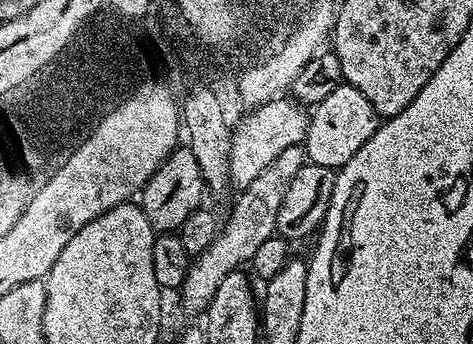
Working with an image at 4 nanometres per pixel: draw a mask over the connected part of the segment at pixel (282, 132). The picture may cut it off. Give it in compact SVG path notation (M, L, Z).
M289 95L276 97L274 101L268 101L262 105L250 108L248 112L249 114L238 125L236 123L232 126L230 179L238 190L247 188L282 151L287 151L287 147L302 144L309 126L309 113L306 106Z

